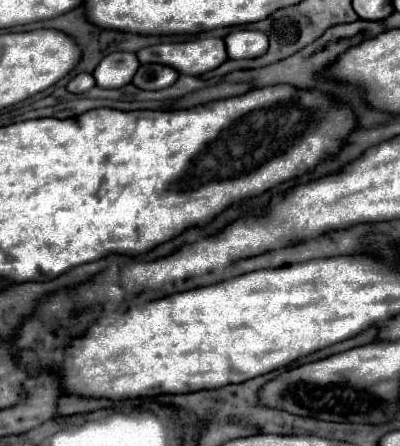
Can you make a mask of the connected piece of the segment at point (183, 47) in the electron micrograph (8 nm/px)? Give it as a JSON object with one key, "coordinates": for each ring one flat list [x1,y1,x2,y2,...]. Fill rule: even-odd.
{"coordinates":[[196,38,190,42,168,42,142,48,138,52,140,64,166,64,180,74,200,76,228,60,222,38]]}

